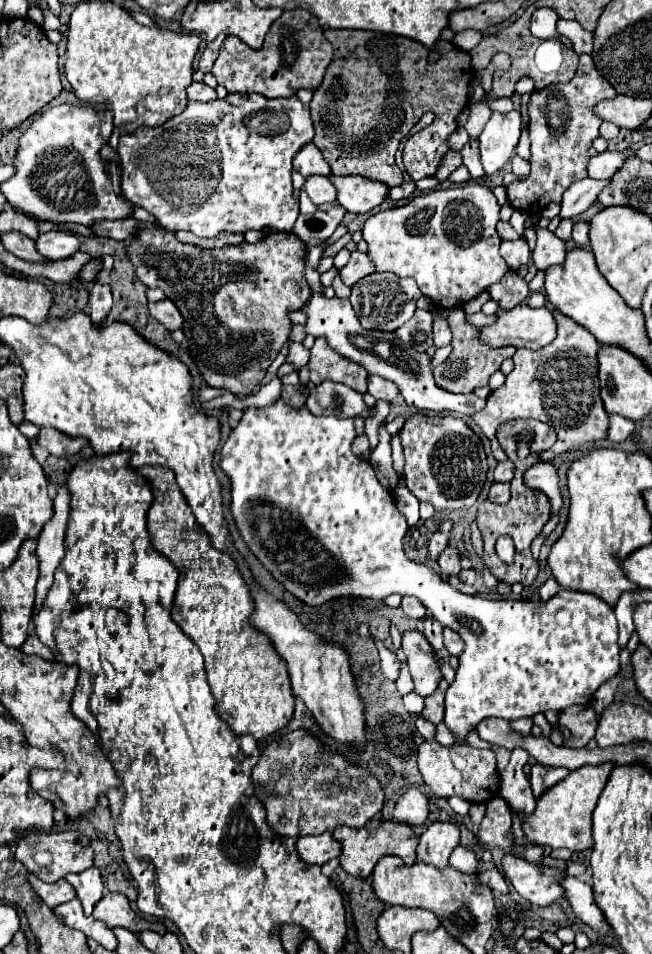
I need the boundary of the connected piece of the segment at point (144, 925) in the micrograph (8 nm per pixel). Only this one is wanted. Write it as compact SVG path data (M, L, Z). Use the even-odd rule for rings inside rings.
M109 892L107 896L103 896L95 910L93 910L93 918L105 922L109 928L121 926L127 928L129 932L141 932L141 930L153 930L157 934L165 934L165 926L161 922L149 922L145 918L139 918L131 906L129 900L123 894L117 892Z

